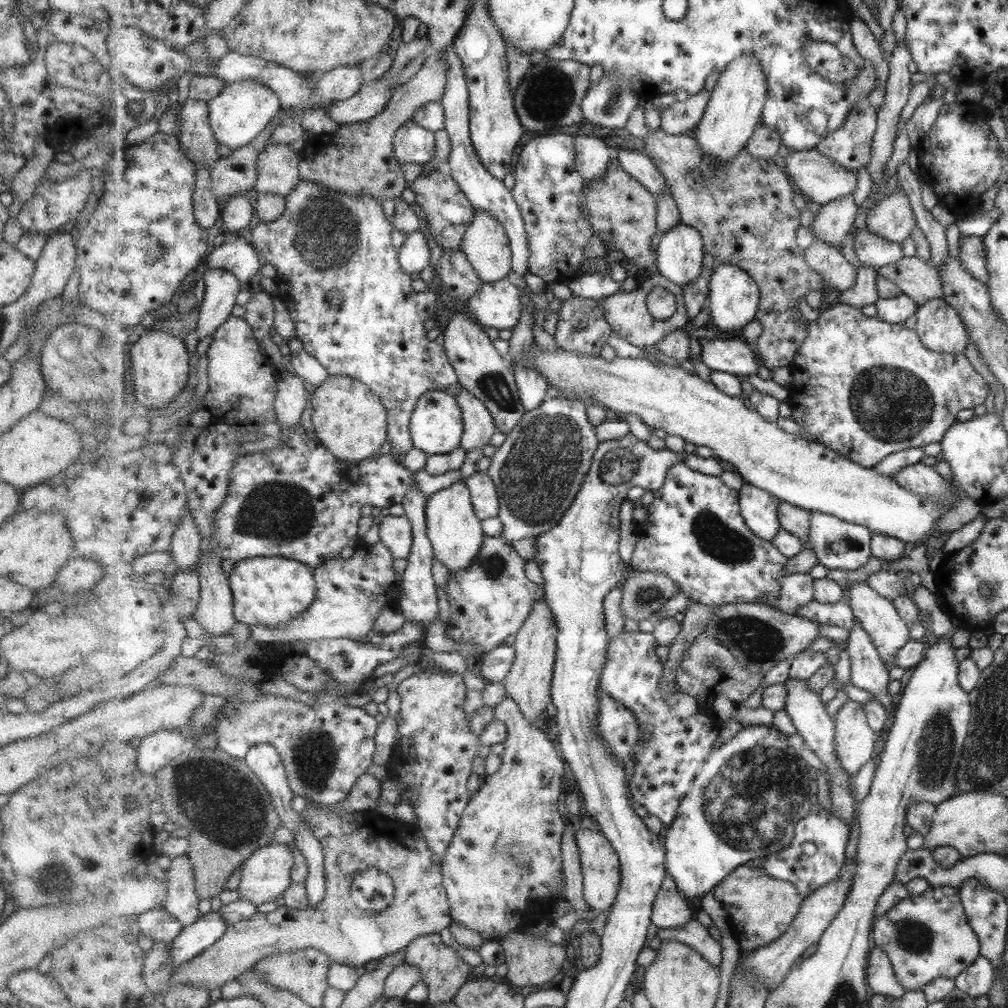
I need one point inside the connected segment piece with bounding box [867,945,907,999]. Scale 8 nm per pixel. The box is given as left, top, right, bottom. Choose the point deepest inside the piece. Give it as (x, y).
(882, 979)

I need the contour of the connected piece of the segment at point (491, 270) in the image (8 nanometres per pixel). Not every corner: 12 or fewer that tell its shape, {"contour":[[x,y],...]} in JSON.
{"contour":[[476,210],[462,251],[485,283],[512,270],[507,229]]}

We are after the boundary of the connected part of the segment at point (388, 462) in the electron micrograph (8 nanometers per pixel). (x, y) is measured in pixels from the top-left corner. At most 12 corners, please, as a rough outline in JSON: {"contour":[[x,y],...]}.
{"contour":[[303,426],[243,455],[218,510],[221,562],[315,570],[358,539],[363,504],[464,480],[379,452],[354,483]]}

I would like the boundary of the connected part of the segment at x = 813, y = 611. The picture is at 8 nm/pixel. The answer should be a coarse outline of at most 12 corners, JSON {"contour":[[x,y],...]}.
{"contour":[[845,600],[829,605],[801,607],[797,616],[846,628],[856,625]]}

